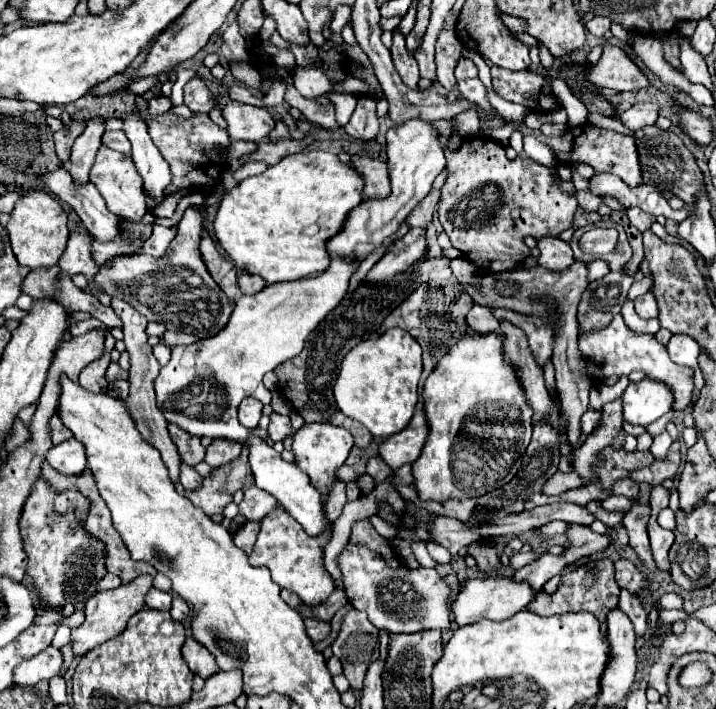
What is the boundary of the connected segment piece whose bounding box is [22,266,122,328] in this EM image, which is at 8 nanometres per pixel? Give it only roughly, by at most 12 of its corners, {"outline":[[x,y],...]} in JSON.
{"outline":[[59,266],[32,270],[22,292],[36,300],[55,297],[72,310],[90,312],[108,328],[120,316],[90,292],[82,292]]}

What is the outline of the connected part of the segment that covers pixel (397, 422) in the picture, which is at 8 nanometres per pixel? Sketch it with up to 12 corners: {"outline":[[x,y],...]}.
{"outline":[[402,328],[356,344],[334,400],[374,436],[418,402],[422,348]]}

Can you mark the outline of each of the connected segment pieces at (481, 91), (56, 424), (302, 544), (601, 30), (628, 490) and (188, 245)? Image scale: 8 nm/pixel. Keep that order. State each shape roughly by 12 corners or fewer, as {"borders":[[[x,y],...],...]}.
{"borders":[[[480,78],[458,82],[466,100],[484,108],[484,116],[496,110],[488,102],[488,90]],[[50,418],[52,444],[72,438],[72,432],[60,422]],[[278,506],[248,560],[306,606],[336,588],[324,568],[328,530],[306,534]],[[594,16],[586,30],[602,38],[610,30],[610,20]],[[630,478],[614,484],[614,494],[638,496],[638,484]],[[188,206],[162,258],[116,256],[94,286],[150,322],[214,336],[232,304]]]}

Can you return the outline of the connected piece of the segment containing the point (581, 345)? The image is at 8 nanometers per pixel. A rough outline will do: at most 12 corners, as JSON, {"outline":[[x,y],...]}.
{"outline":[[622,314],[580,332],[592,382],[634,370],[666,384],[674,410],[694,398],[694,370],[670,360],[652,334],[630,330]]}

